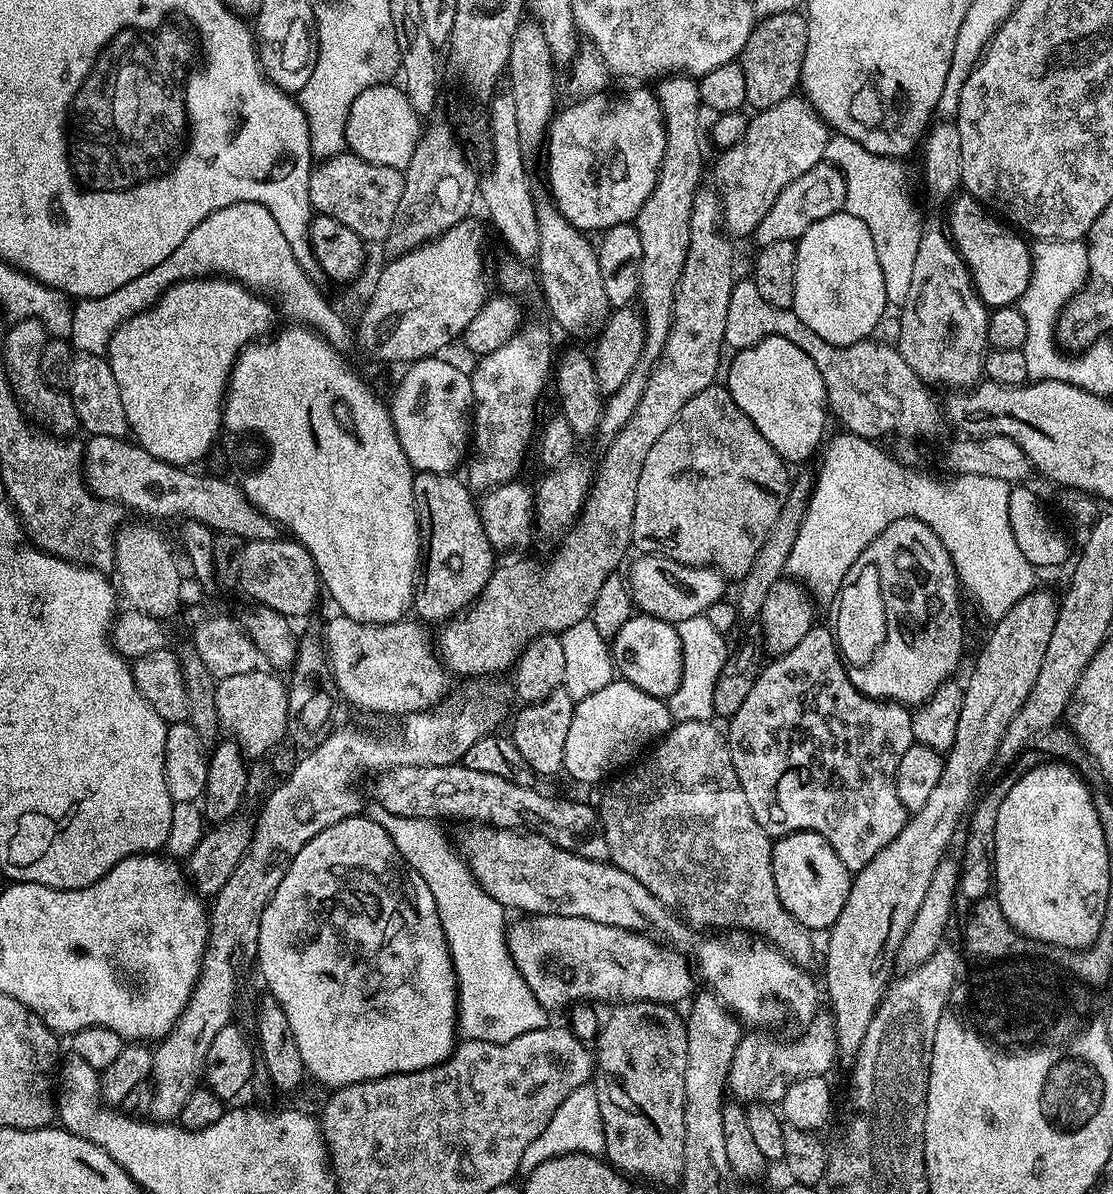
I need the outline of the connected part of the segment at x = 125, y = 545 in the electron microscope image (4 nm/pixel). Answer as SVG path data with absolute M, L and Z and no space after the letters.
M121 523L116 529L116 562L114 572L120 578L119 587L127 603L142 614L168 622L180 608L180 568L170 545L162 533L148 524Z

